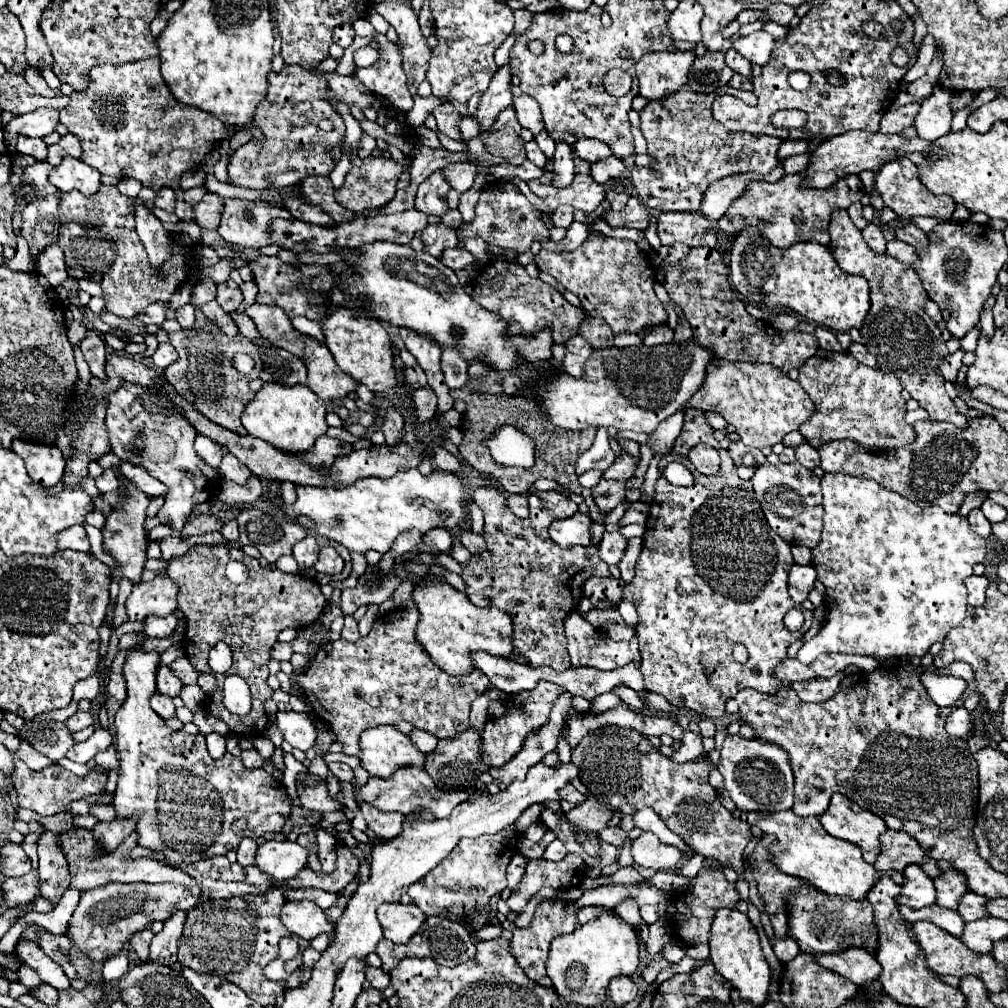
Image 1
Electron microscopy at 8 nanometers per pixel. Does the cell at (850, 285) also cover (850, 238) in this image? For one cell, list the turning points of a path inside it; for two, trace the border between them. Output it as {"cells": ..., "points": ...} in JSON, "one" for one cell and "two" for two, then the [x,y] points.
{"cells":"two","points":[[829,246],[833,257],[838,262],[838,266],[844,272],[864,276],[870,285],[870,311],[860,329]]}

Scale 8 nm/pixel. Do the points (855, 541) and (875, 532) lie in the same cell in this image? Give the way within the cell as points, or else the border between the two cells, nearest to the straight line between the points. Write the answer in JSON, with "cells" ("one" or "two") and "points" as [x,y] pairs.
{"cells":"one","points":[[865,539]]}

